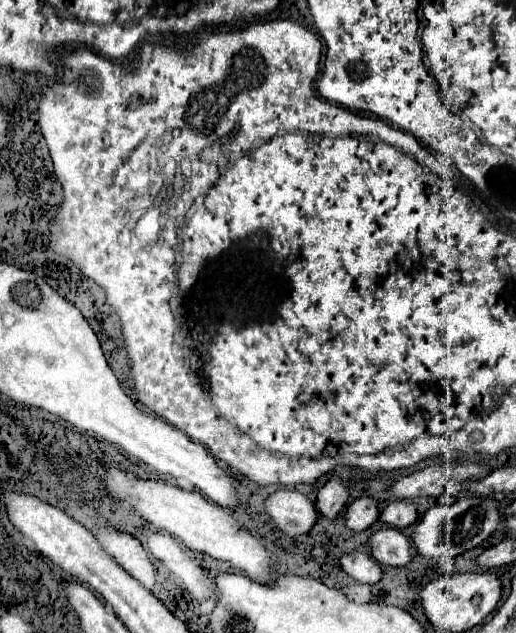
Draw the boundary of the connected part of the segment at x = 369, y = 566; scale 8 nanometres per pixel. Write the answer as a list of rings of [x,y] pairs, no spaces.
[[[353,552],[353,554],[341,556],[341,568],[353,580],[369,584],[369,586],[377,584],[381,580],[381,576],[383,576],[379,564],[371,556],[367,556],[363,552]]]

